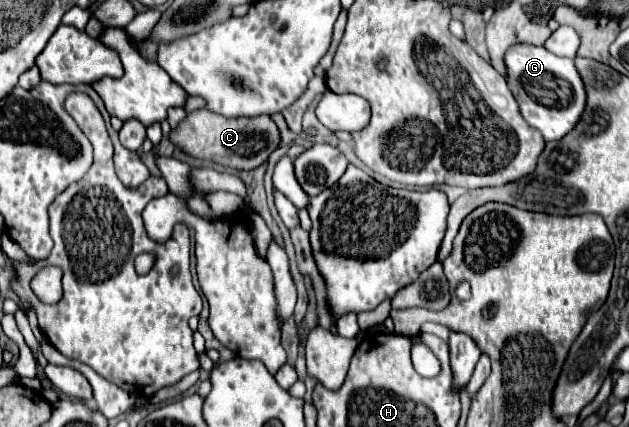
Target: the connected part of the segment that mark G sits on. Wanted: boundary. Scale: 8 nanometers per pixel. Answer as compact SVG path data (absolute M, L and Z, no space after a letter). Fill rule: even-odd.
M512 45L506 53L506 69L508 69L508 85L520 105L522 117L530 127L538 129L546 141L560 141L566 137L582 119L586 109L586 87L580 77L580 71L574 59L556 57L546 47L536 45ZM536 91L546 91L552 101L544 101L544 97L536 97Z

